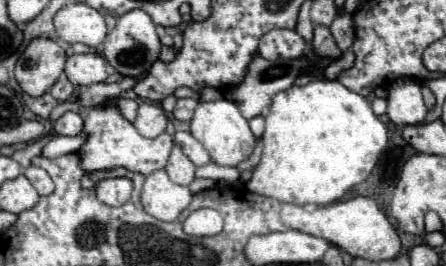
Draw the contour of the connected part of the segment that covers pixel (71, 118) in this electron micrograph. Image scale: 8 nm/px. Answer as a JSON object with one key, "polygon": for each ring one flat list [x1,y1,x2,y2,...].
{"polygon":[[68,111,64,113,56,123,54,123,54,131,58,135,80,135,82,133,82,127,84,127,84,121,82,121,82,115,76,113,76,111]]}

